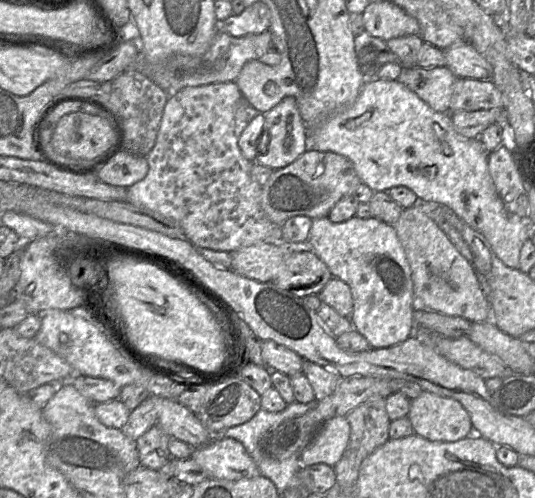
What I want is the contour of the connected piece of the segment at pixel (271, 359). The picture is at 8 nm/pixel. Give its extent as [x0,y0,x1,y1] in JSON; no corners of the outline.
[261,340,304,376]

